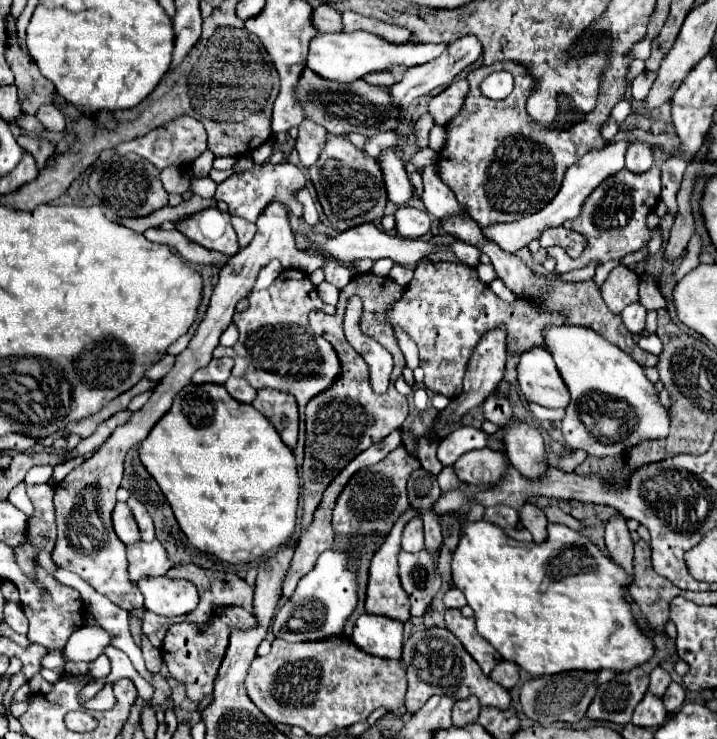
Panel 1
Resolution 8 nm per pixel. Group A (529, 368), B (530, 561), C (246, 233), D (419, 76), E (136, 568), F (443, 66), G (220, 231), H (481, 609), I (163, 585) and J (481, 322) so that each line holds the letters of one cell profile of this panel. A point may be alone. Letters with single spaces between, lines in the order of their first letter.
A
B H
C
D F
E
G
I
J

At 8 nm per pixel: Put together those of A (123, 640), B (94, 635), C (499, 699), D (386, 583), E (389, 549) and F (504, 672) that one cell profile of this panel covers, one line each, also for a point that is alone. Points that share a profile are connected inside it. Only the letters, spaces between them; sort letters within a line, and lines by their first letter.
A
B
C
D E
F

